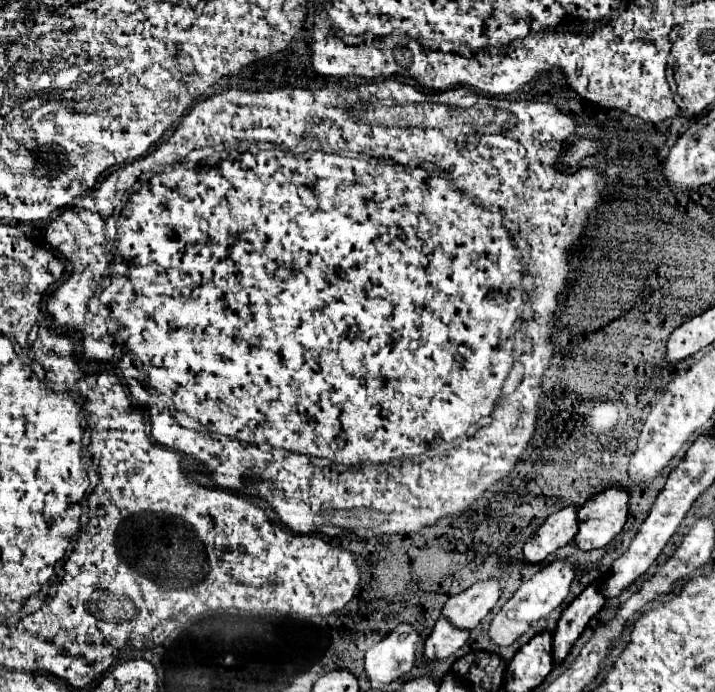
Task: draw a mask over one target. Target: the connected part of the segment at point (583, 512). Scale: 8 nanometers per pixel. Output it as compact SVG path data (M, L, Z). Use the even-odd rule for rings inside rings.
M624 487L606 489L578 509L578 533L574 543L582 551L606 547L624 527L628 493Z

